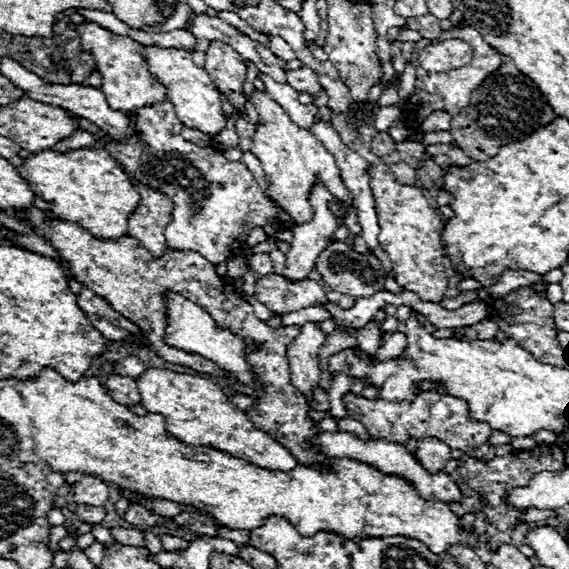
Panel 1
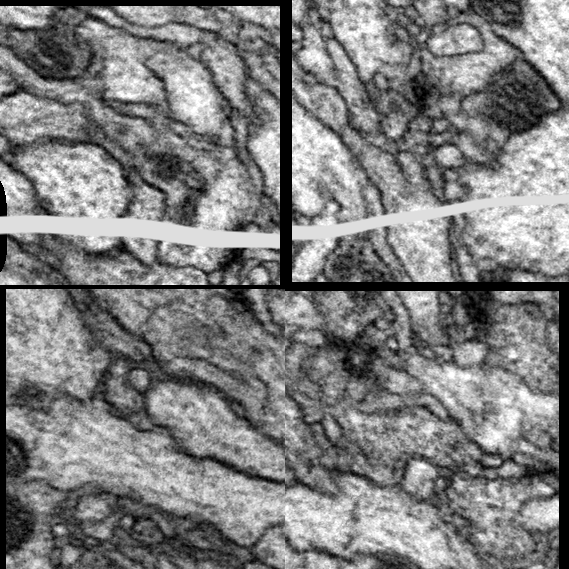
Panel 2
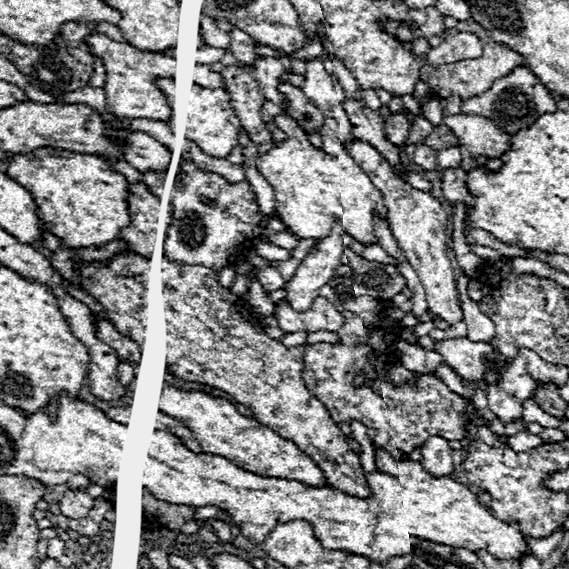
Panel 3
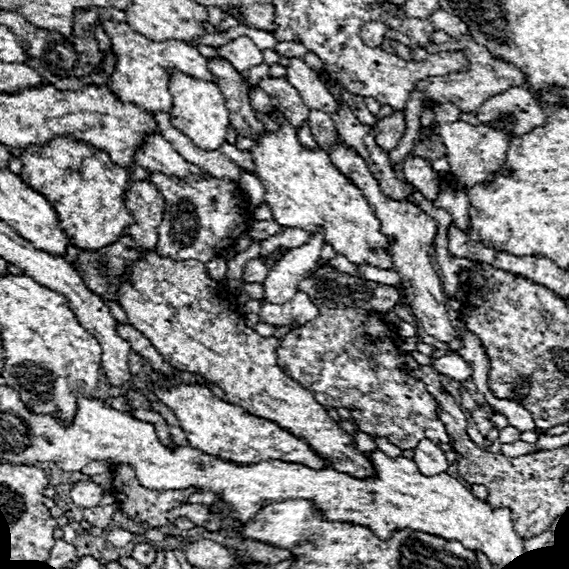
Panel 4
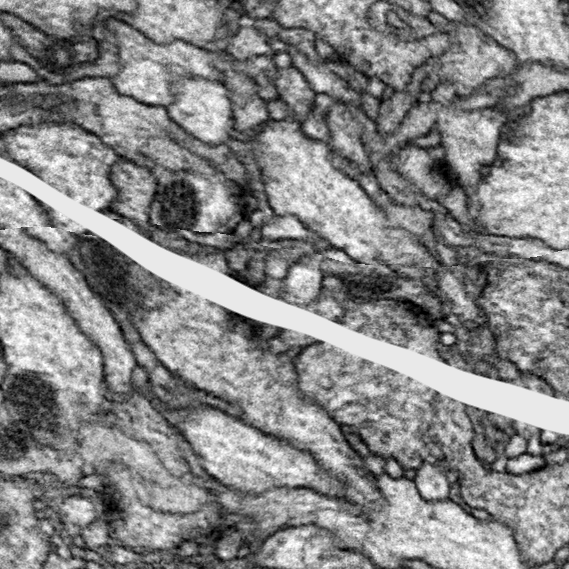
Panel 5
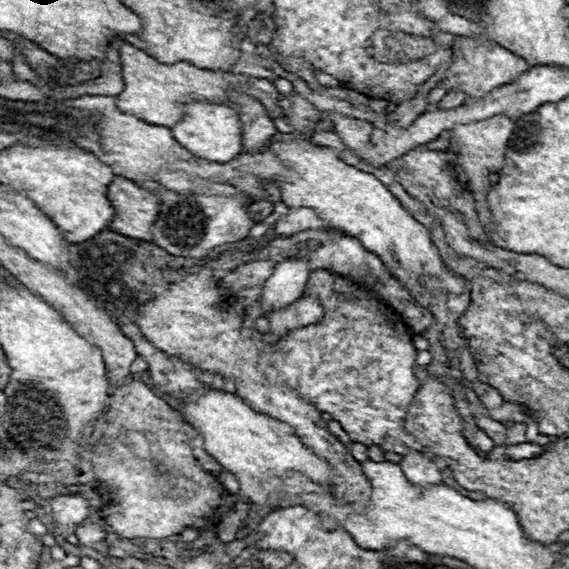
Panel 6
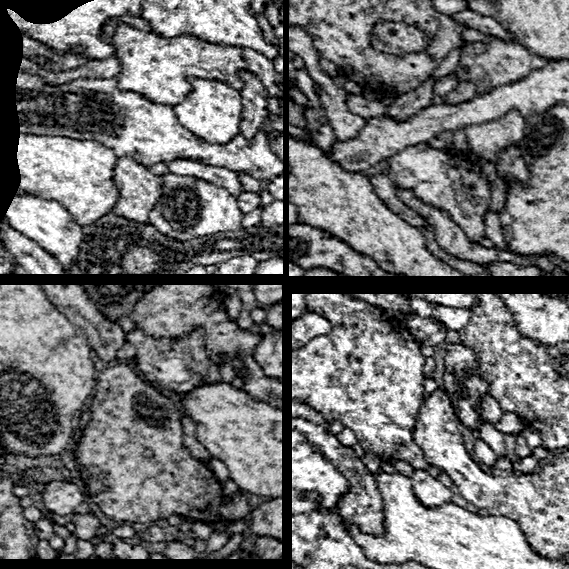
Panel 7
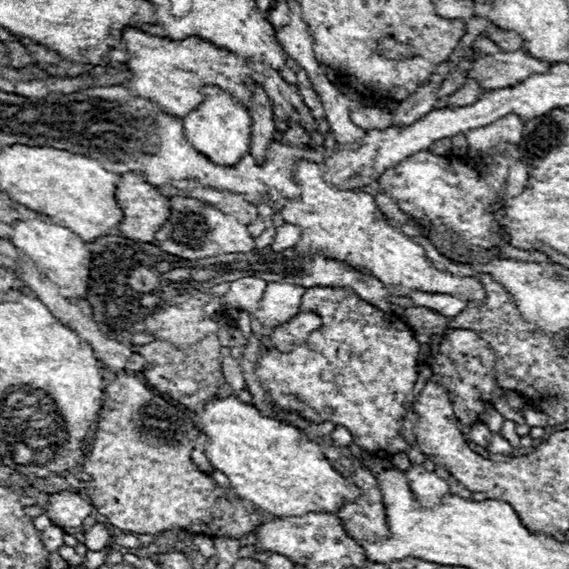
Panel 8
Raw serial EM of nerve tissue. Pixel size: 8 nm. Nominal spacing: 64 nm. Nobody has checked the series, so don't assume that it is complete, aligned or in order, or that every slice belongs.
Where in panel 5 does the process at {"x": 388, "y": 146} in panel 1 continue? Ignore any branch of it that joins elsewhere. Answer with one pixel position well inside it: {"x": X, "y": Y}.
{"x": 393, "y": 113}

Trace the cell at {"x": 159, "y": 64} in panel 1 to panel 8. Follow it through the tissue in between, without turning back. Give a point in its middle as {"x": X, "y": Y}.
{"x": 221, "y": 129}

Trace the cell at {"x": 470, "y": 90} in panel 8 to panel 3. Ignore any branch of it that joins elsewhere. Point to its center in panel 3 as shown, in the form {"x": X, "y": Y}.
{"x": 452, "y": 106}

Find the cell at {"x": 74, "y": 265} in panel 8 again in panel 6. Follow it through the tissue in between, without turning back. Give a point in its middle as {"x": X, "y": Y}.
{"x": 14, "y": 217}

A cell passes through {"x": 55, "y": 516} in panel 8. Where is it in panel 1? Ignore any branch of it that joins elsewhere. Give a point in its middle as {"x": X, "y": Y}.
{"x": 90, "y": 491}

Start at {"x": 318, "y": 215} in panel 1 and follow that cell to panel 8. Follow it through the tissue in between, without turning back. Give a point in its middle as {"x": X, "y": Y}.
{"x": 282, "y": 302}

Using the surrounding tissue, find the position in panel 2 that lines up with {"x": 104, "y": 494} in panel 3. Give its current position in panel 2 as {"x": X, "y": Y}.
{"x": 119, "y": 502}

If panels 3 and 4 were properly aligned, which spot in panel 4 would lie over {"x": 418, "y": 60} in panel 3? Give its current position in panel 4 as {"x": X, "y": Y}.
{"x": 409, "y": 71}

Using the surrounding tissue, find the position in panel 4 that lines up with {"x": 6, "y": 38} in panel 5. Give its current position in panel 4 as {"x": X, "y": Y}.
{"x": 9, "y": 38}

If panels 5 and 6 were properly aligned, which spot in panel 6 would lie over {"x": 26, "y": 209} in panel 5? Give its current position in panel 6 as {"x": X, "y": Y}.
{"x": 28, "y": 217}

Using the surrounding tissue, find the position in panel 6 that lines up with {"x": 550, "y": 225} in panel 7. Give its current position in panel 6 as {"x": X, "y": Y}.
{"x": 543, "y": 223}

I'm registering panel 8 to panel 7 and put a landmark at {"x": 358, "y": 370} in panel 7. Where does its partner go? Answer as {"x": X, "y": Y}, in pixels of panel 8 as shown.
{"x": 347, "y": 362}

